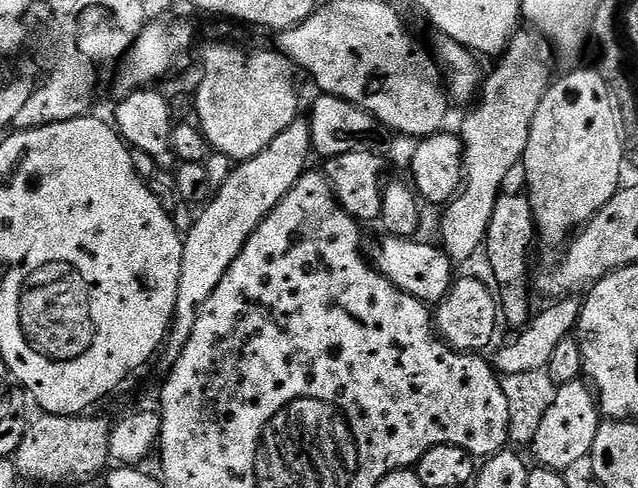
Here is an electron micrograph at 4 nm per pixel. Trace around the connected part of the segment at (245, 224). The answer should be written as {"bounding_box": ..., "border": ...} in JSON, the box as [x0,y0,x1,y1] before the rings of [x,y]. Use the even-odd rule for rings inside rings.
{"bounding_box":[170,120,310,352],"border":[[[302,120],[290,123],[258,156],[239,163],[236,171],[220,186],[220,191],[211,195],[210,201],[197,213],[196,222],[183,235],[184,255],[182,272],[178,280],[176,313],[170,327],[170,346],[179,352],[192,331],[192,320],[200,305],[218,288],[222,276],[234,264],[242,252],[246,240],[258,224],[294,188],[300,175],[305,173],[310,162],[308,129]],[[204,210],[204,211],[202,211]]]}

